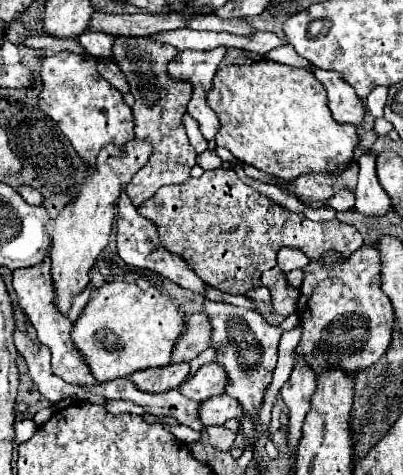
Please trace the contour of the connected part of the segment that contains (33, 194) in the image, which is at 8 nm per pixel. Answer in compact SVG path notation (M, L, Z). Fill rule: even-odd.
M22 184L22 186L18 186L18 192L20 192L20 196L26 202L30 202L30 204L42 204L42 194L36 188L32 188L28 184Z

